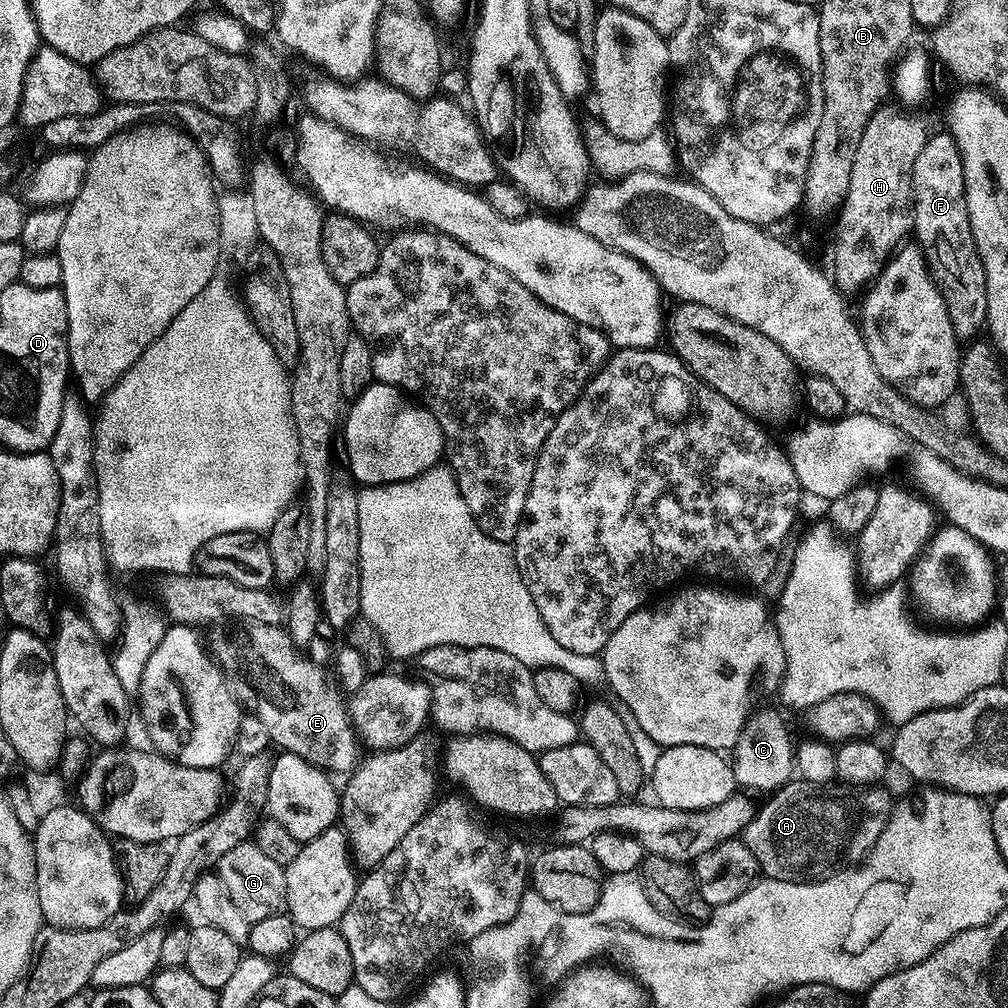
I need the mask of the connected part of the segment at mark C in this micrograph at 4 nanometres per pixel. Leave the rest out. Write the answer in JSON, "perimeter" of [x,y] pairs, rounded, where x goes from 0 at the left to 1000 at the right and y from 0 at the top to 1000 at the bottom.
{"perimeter":[[[751,701],[749,705],[743,709],[743,712],[738,717],[738,722],[732,728],[732,732],[730,733],[730,739],[724,743],[724,754],[726,760],[726,766],[730,769],[730,777],[733,779],[735,783],[738,784],[746,784],[742,782],[766,782],[762,784],[774,784],[777,783],[778,779],[783,777],[787,773],[788,767],[786,767],[786,762],[788,766],[788,737],[786,738],[786,730],[782,727],[782,722],[778,719],[778,714],[773,710],[772,707],[769,706],[766,702],[754,702]]]}

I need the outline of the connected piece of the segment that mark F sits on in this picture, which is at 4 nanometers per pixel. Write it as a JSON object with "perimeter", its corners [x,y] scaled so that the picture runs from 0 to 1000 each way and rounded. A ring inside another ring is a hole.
{"perimeter":[[[939,130],[922,134],[915,149],[911,149],[911,157],[907,157],[905,224],[908,241],[917,252],[925,279],[938,300],[938,312],[942,312],[942,323],[949,337],[960,339],[971,334],[980,319],[978,268],[962,228],[954,157]]]}

